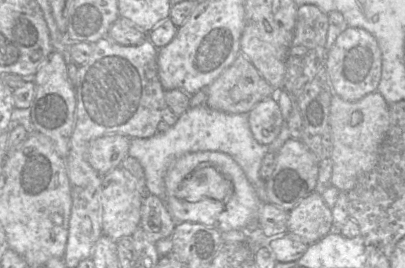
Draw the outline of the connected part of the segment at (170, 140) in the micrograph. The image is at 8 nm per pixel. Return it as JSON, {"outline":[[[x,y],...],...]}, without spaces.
{"outline":[[[206,104],[190,107],[165,132],[148,138],[131,138],[128,155],[136,158],[143,167],[148,193],[166,202],[165,174],[168,168],[179,156],[197,151],[219,151],[230,155],[243,170],[261,203],[269,201],[266,181],[259,174],[263,158],[269,152],[268,145],[256,141],[250,129],[249,116],[245,113],[230,114],[211,109]]]}

